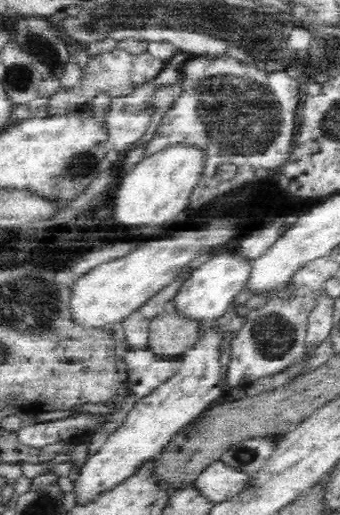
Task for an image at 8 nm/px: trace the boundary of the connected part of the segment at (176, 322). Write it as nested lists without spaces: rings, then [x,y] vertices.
[[[159,314],[150,321],[146,351],[159,360],[183,357],[200,340],[199,325],[174,314]]]

